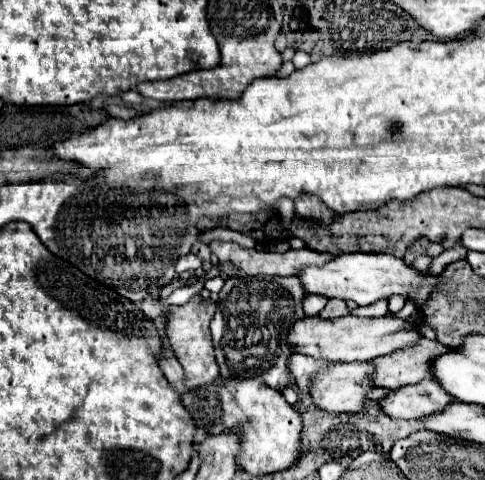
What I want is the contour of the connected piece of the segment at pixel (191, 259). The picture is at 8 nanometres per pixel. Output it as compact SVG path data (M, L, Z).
M186 254L186 256L182 256L178 262L176 262L176 272L180 274L180 272L184 272L184 270L190 270L190 272L194 272L194 270L198 270L202 266L202 260L196 256L196 254Z

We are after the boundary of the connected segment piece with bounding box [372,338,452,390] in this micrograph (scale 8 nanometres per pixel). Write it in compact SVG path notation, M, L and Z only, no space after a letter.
M422 338L418 344L396 350L394 354L380 356L374 360L376 374L374 384L390 390L398 390L400 386L422 382L424 378L432 376L432 362L440 356L450 352L452 348L440 344L438 340Z

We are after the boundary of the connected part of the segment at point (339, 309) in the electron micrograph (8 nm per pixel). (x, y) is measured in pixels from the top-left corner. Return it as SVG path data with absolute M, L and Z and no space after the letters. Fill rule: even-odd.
M328 300L328 304L324 306L324 310L318 316L320 318L340 318L340 316L348 316L348 314L350 314L350 310L344 300Z

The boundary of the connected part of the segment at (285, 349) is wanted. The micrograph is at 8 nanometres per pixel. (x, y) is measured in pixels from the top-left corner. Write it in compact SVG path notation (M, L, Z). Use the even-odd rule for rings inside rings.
M248 276L228 278L218 294L218 310L212 318L210 330L214 338L216 362L220 366L220 378L252 378L258 376L266 386L282 392L294 386L294 374L288 368L292 348L288 346L288 334L296 320L284 320L288 310L304 310L302 300L306 290L298 276Z

